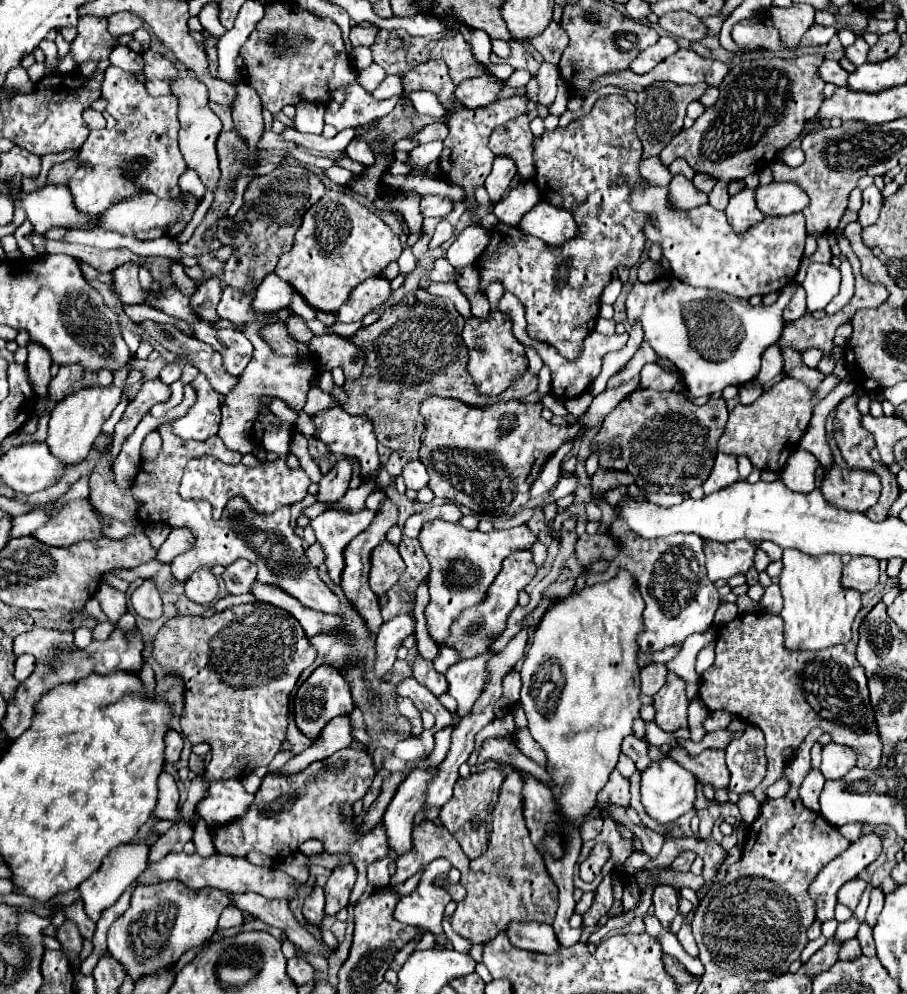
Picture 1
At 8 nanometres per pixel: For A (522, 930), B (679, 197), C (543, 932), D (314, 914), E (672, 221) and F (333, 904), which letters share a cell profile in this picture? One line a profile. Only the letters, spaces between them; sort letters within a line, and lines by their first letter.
A C
B
D
E
F

